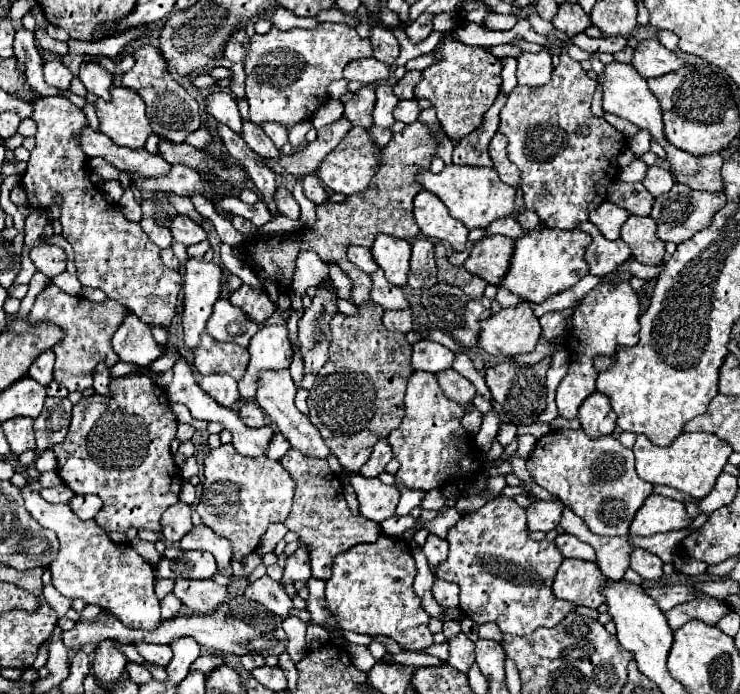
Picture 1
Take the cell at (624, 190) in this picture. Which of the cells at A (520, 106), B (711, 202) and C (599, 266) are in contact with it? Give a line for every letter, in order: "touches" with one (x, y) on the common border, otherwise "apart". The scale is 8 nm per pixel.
A: touches (607, 187)
B: touches (651, 207)
C: apart

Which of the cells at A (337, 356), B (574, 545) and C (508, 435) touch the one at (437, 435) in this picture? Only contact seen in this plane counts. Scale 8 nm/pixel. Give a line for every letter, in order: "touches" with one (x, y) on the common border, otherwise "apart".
A: touches (404, 405)
B: apart
C: apart

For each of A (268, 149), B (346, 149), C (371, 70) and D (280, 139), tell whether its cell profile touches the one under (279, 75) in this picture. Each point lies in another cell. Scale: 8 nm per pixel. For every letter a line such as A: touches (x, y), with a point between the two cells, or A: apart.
A: touches (254, 124)
B: apart
C: touches (352, 60)
D: touches (277, 124)

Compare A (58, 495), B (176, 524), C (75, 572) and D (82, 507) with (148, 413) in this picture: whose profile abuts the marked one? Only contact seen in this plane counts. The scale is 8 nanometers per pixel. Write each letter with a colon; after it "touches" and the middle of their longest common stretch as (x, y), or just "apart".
A: touches (68, 487)
B: touches (163, 513)
C: touches (100, 526)
D: touches (97, 496)

